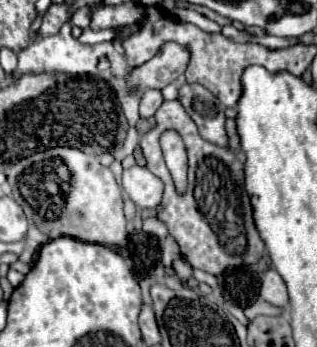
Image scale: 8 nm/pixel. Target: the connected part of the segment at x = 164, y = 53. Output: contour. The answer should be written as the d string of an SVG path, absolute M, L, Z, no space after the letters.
M174 41L164 43L148 63L132 69L128 83L142 91L162 89L184 75L188 61L190 53L184 49L184 45L176 45Z

